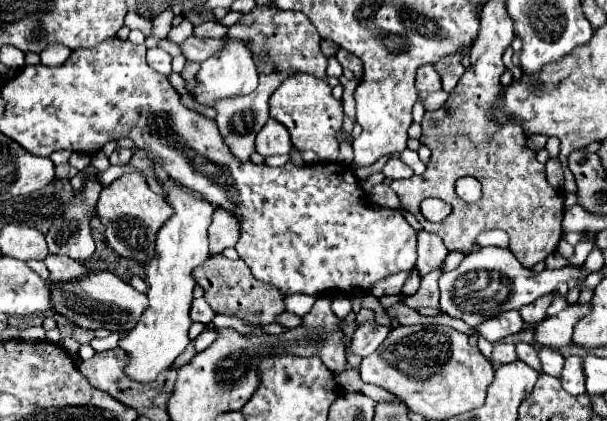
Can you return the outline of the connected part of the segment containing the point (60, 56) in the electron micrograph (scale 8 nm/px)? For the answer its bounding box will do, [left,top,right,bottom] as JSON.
[41,45,71,67]

